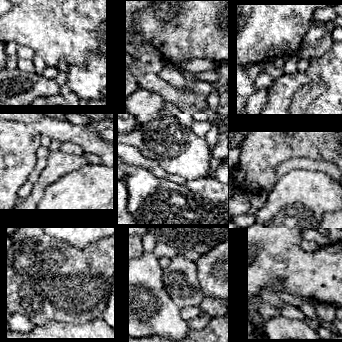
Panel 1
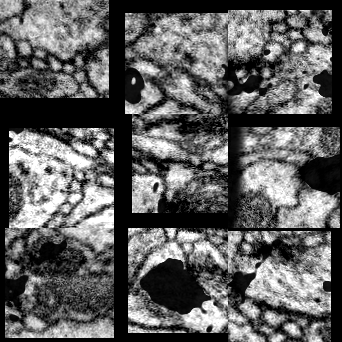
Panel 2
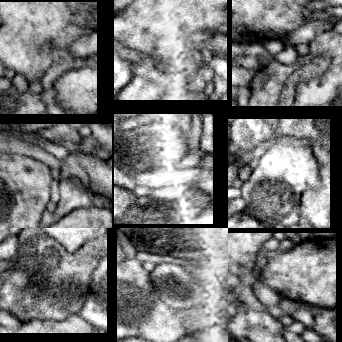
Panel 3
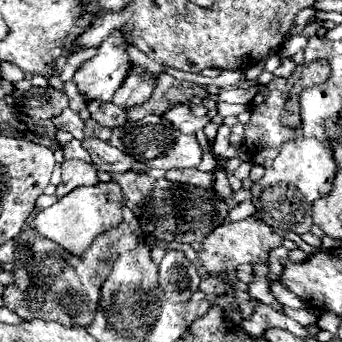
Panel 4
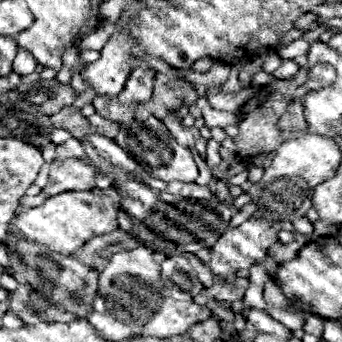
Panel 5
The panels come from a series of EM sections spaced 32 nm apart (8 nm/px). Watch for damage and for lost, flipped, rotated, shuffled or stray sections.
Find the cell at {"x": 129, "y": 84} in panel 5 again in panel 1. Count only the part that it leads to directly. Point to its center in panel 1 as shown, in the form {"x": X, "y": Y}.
{"x": 143, "y": 104}

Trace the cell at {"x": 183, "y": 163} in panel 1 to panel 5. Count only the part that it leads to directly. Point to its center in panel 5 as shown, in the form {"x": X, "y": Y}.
{"x": 154, "y": 147}

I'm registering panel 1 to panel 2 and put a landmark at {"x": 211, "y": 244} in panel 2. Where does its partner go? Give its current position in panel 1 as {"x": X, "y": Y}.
{"x": 189, "y": 260}

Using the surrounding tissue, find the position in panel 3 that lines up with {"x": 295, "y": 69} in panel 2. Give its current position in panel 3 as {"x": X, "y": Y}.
{"x": 333, "y": 47}

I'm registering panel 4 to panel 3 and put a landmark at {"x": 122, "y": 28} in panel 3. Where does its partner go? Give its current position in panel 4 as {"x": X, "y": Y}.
{"x": 120, "y": 23}

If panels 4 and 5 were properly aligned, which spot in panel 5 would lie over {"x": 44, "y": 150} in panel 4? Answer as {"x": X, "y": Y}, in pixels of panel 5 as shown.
{"x": 31, "y": 150}

